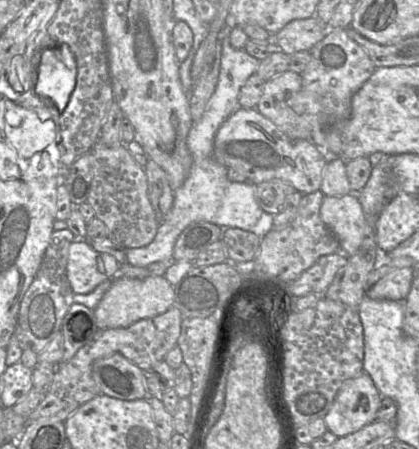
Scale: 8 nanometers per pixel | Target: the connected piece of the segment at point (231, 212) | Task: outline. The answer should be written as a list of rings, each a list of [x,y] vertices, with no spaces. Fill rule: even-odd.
[[[224,25],[218,34],[218,39],[222,41],[218,82],[213,95],[206,104],[201,119],[192,123],[187,136],[187,146],[193,160],[189,175],[184,183],[174,191],[173,207],[161,220],[153,241],[144,247],[126,248],[127,262],[133,266],[147,267],[154,262],[173,260],[173,251],[177,238],[188,225],[194,222],[209,222],[220,226],[223,230],[226,228],[240,228],[252,232],[252,228],[254,228],[264,212],[254,198],[255,184],[230,181],[227,176],[227,168],[221,165],[214,157],[215,135],[224,121],[237,109],[241,108],[238,101],[239,91],[247,79],[256,73],[260,63],[258,59],[249,55],[244,49],[240,50],[232,47],[230,44],[231,30],[231,27]]]

